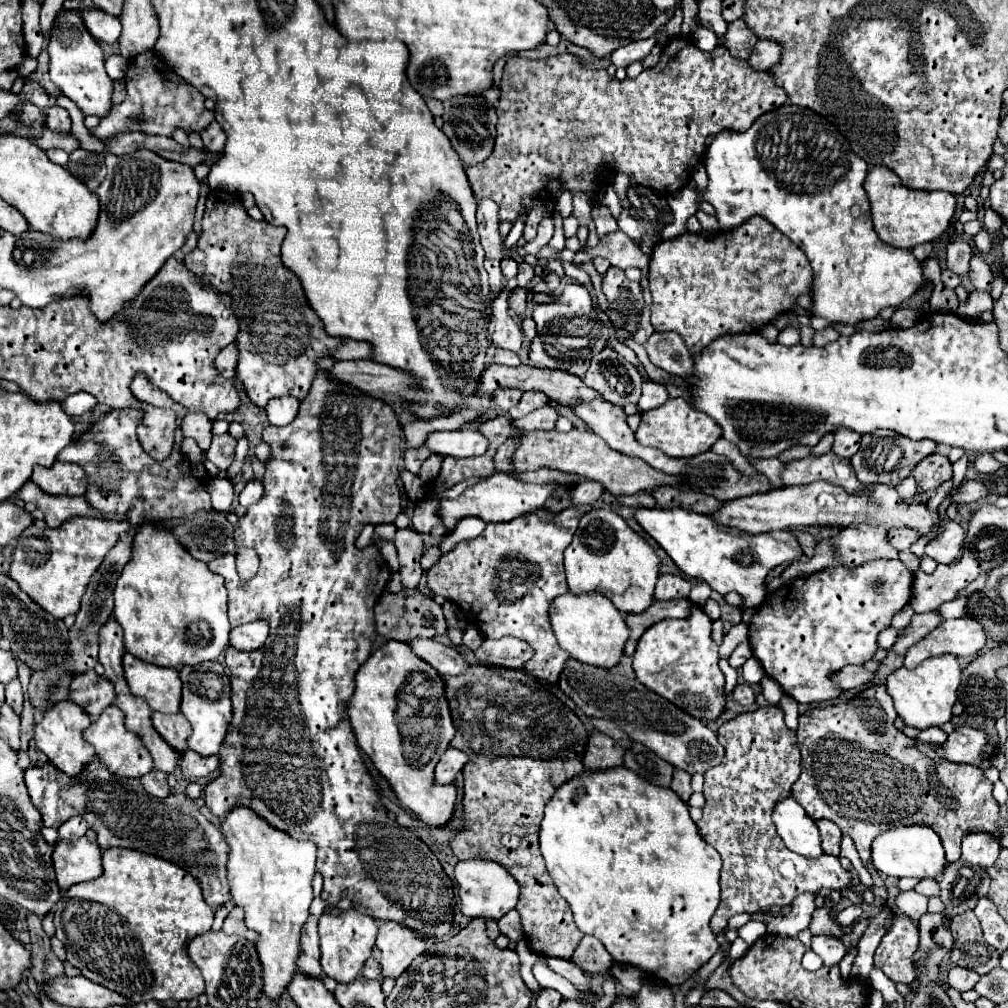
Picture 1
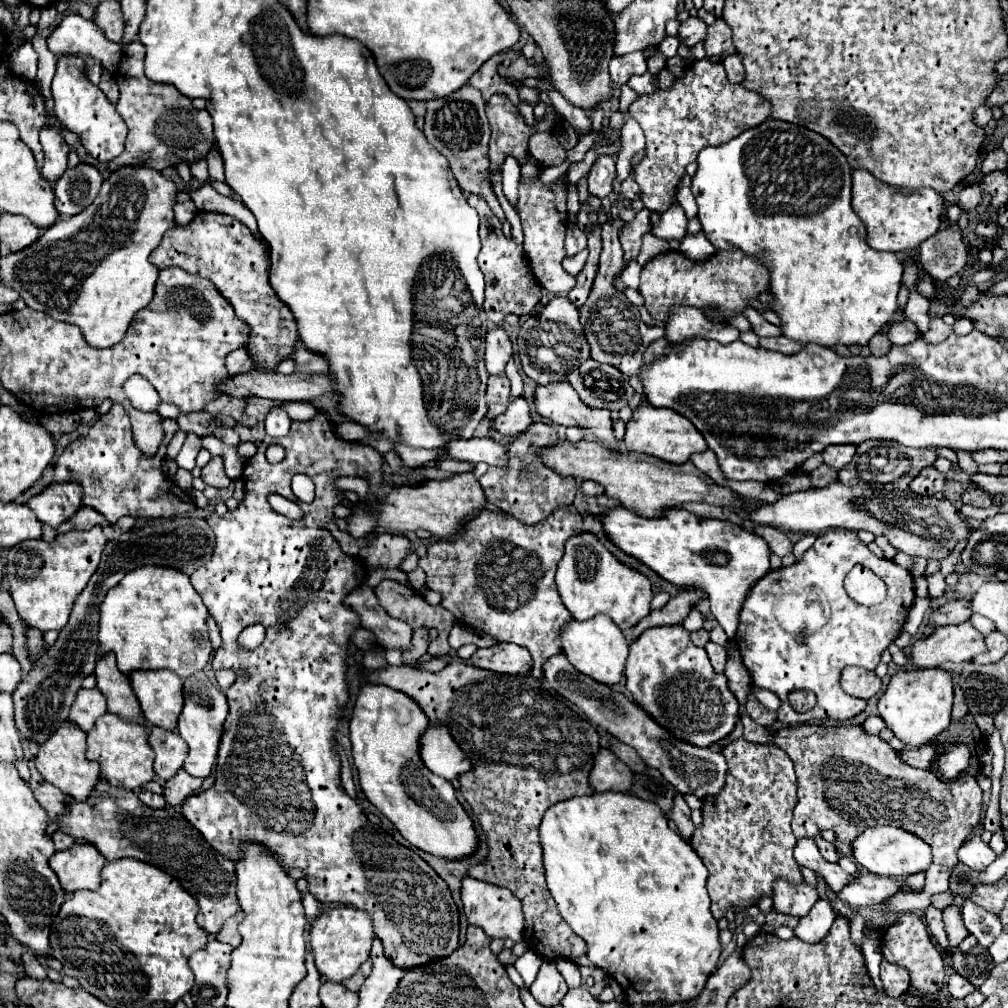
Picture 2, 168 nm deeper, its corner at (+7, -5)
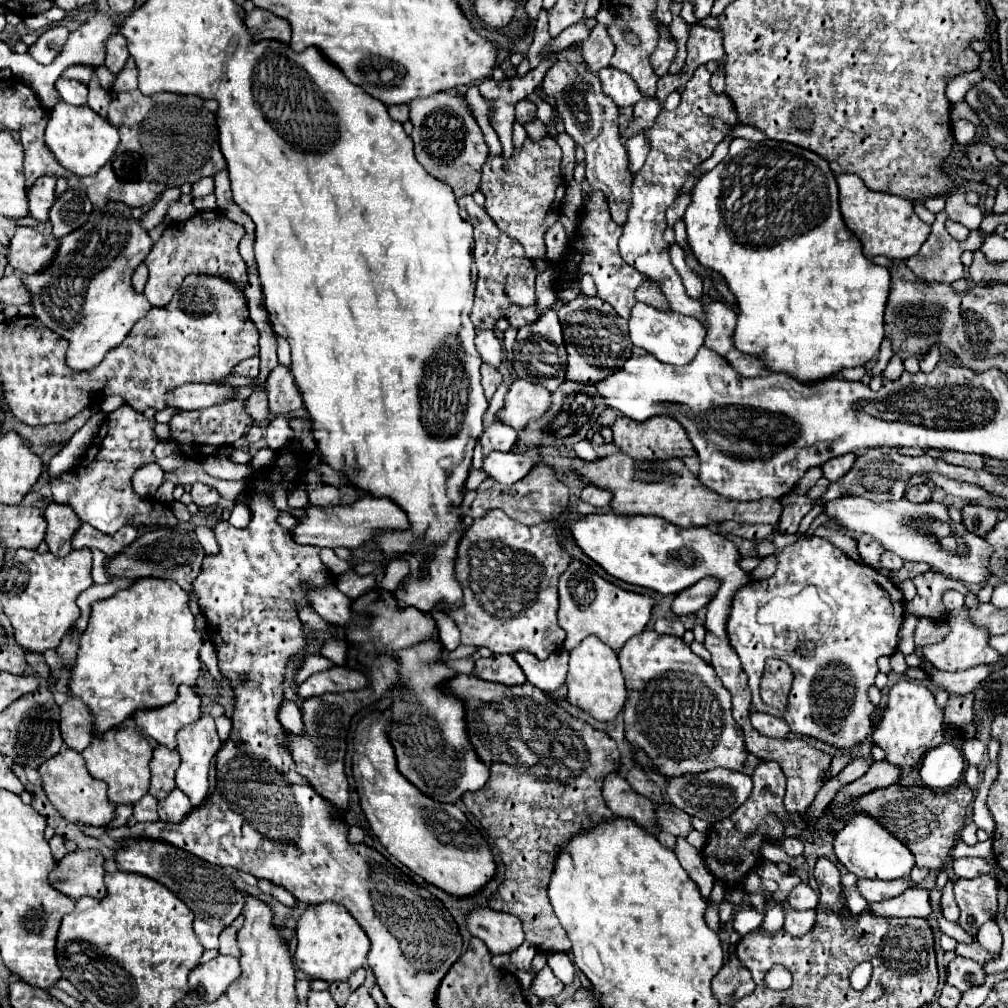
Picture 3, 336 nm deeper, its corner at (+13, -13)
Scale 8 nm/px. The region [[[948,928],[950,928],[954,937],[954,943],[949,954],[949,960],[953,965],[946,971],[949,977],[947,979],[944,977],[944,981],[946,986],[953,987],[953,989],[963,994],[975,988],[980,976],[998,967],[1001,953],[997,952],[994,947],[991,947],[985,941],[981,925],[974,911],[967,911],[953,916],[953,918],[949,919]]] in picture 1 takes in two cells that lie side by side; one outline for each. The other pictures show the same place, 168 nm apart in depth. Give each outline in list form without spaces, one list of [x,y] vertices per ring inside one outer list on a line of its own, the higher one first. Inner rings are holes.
[[[974,911],[953,916],[949,919],[948,928],[954,937],[949,954],[954,966],[972,969],[980,976],[998,967],[1001,953],[985,941]]]
[[[954,965],[946,971],[946,974],[949,974],[947,979],[944,977],[946,986],[953,987],[953,989],[956,989],[962,994],[974,989],[980,978],[980,975],[972,971],[972,969]]]

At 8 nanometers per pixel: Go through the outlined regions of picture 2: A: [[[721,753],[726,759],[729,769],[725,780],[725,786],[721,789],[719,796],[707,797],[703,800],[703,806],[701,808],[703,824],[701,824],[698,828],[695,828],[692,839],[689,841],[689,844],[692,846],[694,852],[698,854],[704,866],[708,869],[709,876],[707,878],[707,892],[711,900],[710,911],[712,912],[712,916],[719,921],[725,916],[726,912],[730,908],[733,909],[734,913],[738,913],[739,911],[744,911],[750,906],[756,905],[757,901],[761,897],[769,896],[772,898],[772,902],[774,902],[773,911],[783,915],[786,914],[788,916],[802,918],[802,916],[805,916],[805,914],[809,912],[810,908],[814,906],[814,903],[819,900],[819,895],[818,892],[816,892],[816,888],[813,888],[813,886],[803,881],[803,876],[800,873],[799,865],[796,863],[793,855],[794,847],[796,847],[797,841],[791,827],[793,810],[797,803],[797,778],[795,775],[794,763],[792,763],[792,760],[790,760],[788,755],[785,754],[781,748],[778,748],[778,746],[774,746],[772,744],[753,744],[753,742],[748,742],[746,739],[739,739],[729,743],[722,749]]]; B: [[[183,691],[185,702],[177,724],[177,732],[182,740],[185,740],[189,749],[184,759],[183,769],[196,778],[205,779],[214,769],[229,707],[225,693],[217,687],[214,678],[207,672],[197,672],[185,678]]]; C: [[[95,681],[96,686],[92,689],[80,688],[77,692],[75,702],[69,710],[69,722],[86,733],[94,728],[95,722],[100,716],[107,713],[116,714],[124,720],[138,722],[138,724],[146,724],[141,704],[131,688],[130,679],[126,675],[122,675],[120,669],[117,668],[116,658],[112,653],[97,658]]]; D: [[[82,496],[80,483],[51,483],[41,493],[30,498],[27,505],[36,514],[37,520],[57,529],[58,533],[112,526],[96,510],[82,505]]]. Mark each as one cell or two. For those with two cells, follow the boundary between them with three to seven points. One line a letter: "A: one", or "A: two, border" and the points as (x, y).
A: two, border (802, 881), (789, 882), (783, 878), (776, 878), (770, 884), (771, 897)
B: one
C: two, border (96, 686), (105, 697), (107, 712)
D: two, border (83, 505), (69, 517), (57, 529)

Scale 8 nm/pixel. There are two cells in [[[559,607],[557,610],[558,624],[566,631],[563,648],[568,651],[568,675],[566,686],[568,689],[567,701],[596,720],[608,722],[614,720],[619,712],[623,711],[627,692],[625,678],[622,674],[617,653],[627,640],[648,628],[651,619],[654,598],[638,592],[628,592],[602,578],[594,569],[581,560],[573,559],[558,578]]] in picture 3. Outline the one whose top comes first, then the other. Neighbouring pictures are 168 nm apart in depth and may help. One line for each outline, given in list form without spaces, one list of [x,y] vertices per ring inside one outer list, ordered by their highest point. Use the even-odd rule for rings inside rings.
[[[573,559],[558,578],[558,624],[566,631],[563,648],[574,649],[585,637],[596,635],[616,653],[627,640],[648,628],[654,598],[638,592],[628,592],[602,578],[581,560]]]
[[[587,636],[574,649],[568,651],[568,675],[566,686],[568,689],[567,701],[596,720],[608,722],[614,720],[619,712],[623,711],[627,692],[625,678],[622,674],[617,653],[598,639],[598,636]]]

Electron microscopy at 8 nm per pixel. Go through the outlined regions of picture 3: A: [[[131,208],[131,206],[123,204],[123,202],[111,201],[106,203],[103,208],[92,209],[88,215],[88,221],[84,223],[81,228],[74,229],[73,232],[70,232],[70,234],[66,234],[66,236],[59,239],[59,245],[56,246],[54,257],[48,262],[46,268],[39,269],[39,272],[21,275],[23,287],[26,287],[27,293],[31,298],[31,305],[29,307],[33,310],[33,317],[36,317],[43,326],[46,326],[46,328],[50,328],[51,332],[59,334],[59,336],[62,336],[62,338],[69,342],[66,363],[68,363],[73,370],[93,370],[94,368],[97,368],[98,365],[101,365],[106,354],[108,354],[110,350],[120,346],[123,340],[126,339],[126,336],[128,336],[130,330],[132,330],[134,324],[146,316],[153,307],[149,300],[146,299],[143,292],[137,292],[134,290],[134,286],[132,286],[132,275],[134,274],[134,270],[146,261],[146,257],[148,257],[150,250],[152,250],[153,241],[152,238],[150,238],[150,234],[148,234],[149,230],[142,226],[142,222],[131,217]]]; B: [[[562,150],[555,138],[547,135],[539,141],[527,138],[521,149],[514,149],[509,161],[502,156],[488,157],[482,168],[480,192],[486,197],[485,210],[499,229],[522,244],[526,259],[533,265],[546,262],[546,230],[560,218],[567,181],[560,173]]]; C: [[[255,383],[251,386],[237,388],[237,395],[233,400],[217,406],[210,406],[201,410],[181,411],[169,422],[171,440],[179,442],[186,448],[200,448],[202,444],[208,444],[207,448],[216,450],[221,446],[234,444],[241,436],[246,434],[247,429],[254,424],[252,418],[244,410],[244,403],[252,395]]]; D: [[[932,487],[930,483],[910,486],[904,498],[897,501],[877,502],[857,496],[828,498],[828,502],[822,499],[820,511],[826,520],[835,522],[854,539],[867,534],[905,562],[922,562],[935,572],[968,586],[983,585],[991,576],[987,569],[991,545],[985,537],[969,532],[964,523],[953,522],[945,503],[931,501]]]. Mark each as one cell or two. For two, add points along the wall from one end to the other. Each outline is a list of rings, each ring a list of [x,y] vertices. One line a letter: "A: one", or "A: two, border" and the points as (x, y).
A: one
B: one
C: one
D: two, border (904, 498), (912, 502), (930, 501)

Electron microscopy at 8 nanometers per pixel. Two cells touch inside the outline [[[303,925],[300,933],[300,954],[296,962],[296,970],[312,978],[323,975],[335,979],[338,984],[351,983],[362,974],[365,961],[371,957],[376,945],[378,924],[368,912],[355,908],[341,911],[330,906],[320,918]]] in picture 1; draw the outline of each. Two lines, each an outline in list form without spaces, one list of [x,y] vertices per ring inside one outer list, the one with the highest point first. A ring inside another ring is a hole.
[[[330,906],[318,922],[320,937],[320,964],[323,975],[335,979],[338,984],[351,983],[362,974],[365,961],[371,957],[373,946],[376,945],[378,924],[368,912],[358,911],[355,908],[341,911],[336,906]]]
[[[317,920],[303,925],[300,933],[300,954],[296,962],[296,970],[312,978],[322,978],[320,964],[320,937]]]

